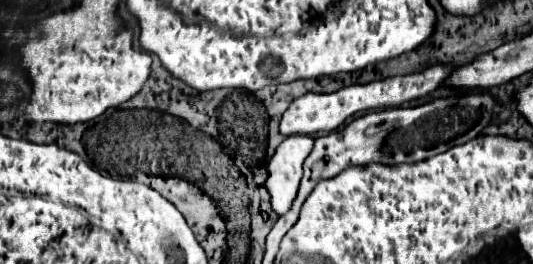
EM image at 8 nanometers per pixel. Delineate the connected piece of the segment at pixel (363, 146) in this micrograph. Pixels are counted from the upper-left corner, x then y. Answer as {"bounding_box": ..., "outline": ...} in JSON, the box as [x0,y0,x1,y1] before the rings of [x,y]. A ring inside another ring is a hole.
{"bounding_box":[268,90,498,246],"outline":[[[474,90],[474,92],[464,92],[458,96],[434,98],[414,108],[388,108],[388,110],[378,110],[378,112],[366,112],[364,116],[354,118],[344,128],[316,138],[314,150],[304,162],[304,176],[300,182],[298,196],[292,208],[288,210],[288,214],[278,218],[278,222],[274,224],[268,236],[276,236],[274,244],[280,246],[284,234],[296,224],[302,202],[308,198],[308,194],[320,180],[334,178],[338,172],[342,172],[348,166],[370,164],[370,162],[384,162],[384,164],[418,162],[434,154],[446,152],[452,146],[466,144],[468,140],[474,140],[476,136],[480,136],[480,132],[490,124],[496,106],[498,106],[498,100],[490,90]],[[394,142],[396,146],[392,148]]]}

